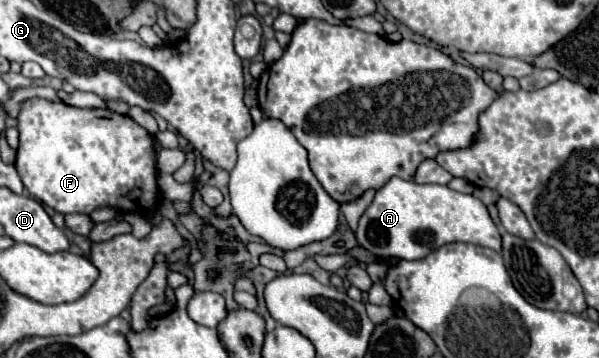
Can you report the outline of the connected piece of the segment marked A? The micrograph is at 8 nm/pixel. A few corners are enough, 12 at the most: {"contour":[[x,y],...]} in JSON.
{"contour":[[390,178],[360,218],[374,256],[422,260],[502,240],[488,208],[448,186]]}

